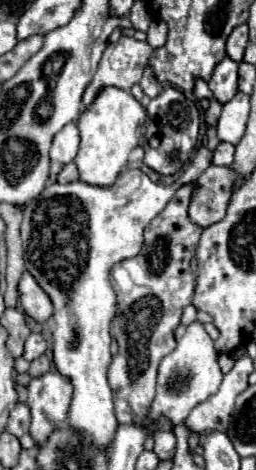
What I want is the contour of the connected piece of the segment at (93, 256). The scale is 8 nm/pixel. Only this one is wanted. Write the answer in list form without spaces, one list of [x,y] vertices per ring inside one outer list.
[[[198,148],[196,156],[190,160],[186,172],[170,186],[154,184],[142,170],[124,170],[122,176],[118,176],[116,184],[110,188],[94,188],[80,180],[70,184],[50,184],[46,186],[36,206],[30,206],[24,214],[22,222],[22,242],[24,242],[24,262],[26,270],[36,278],[38,286],[50,296],[54,304],[54,344],[52,344],[52,360],[56,370],[66,376],[74,388],[70,410],[68,410],[68,424],[74,432],[82,434],[84,442],[88,442],[92,448],[106,452],[110,448],[110,442],[114,440],[118,422],[114,416],[114,402],[112,402],[112,390],[108,386],[108,366],[112,362],[110,354],[110,324],[116,316],[116,292],[110,284],[110,268],[116,262],[122,262],[126,258],[134,258],[142,244],[144,244],[144,228],[156,218],[164,206],[172,200],[178,188],[184,184],[192,184],[198,180],[198,176],[212,164],[212,152],[208,148]]]

